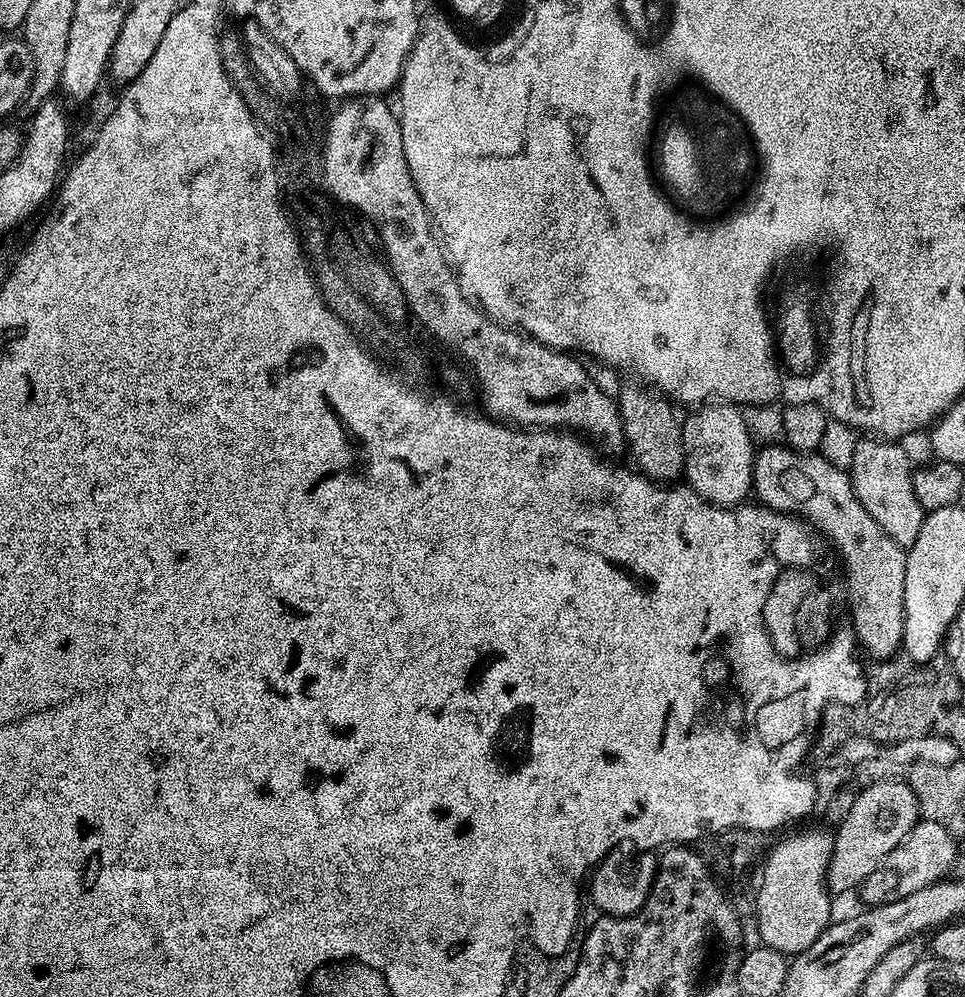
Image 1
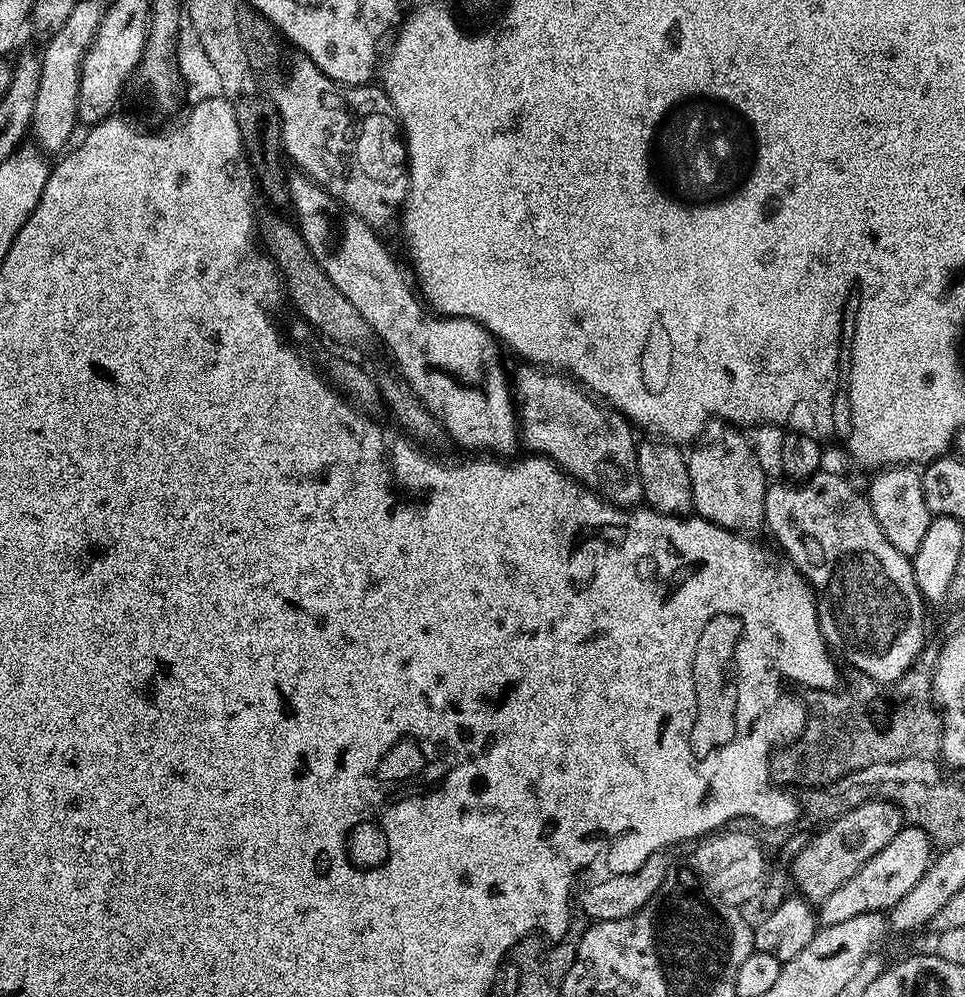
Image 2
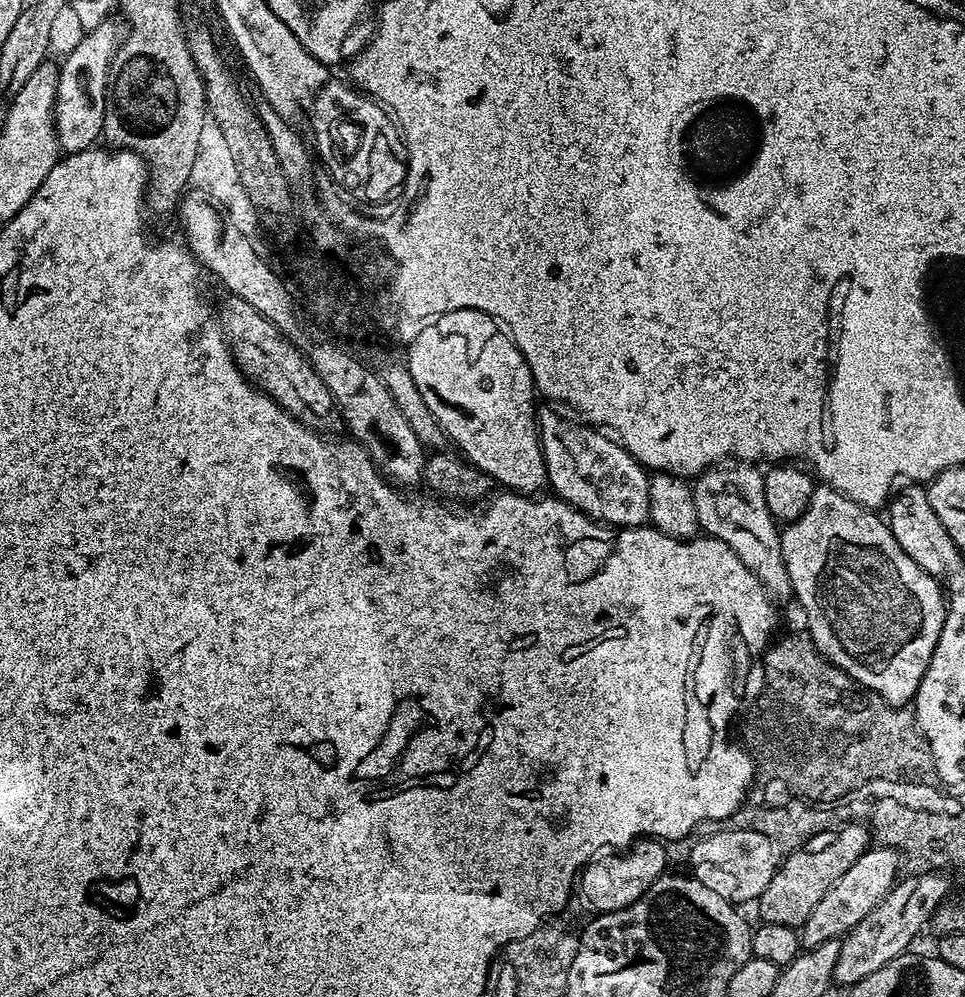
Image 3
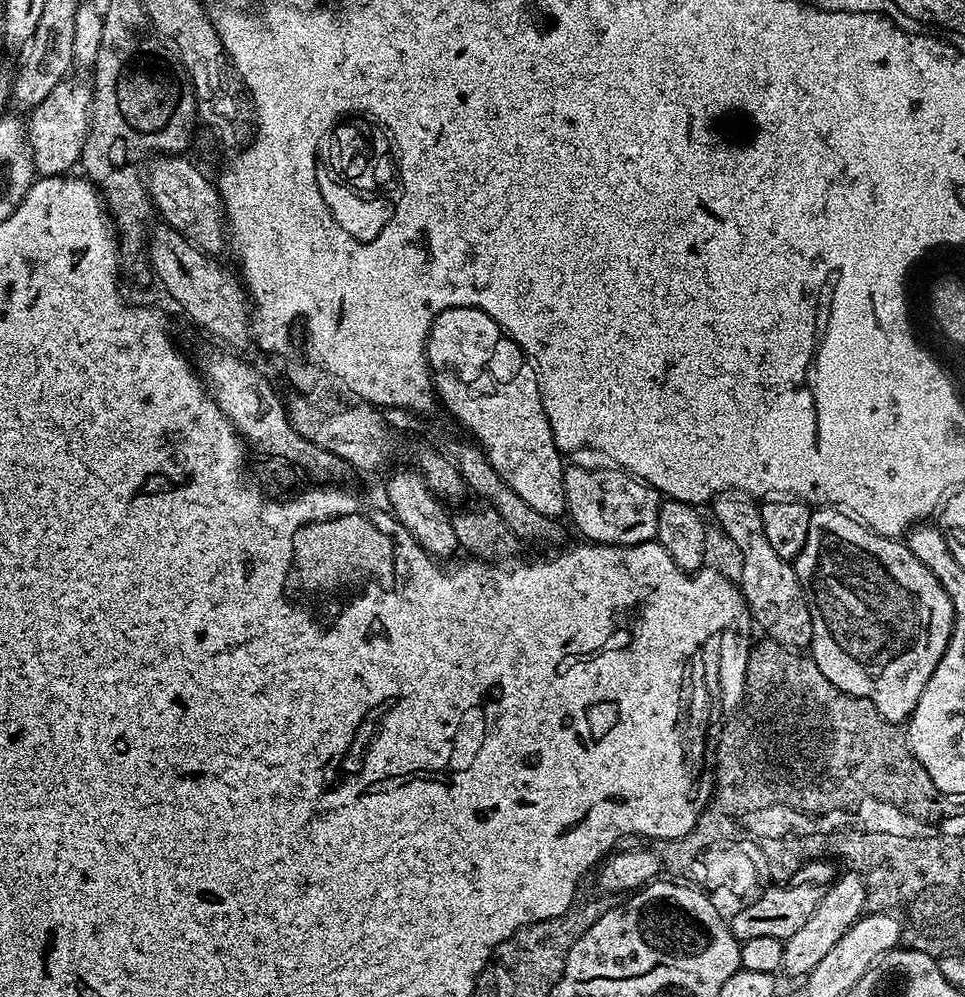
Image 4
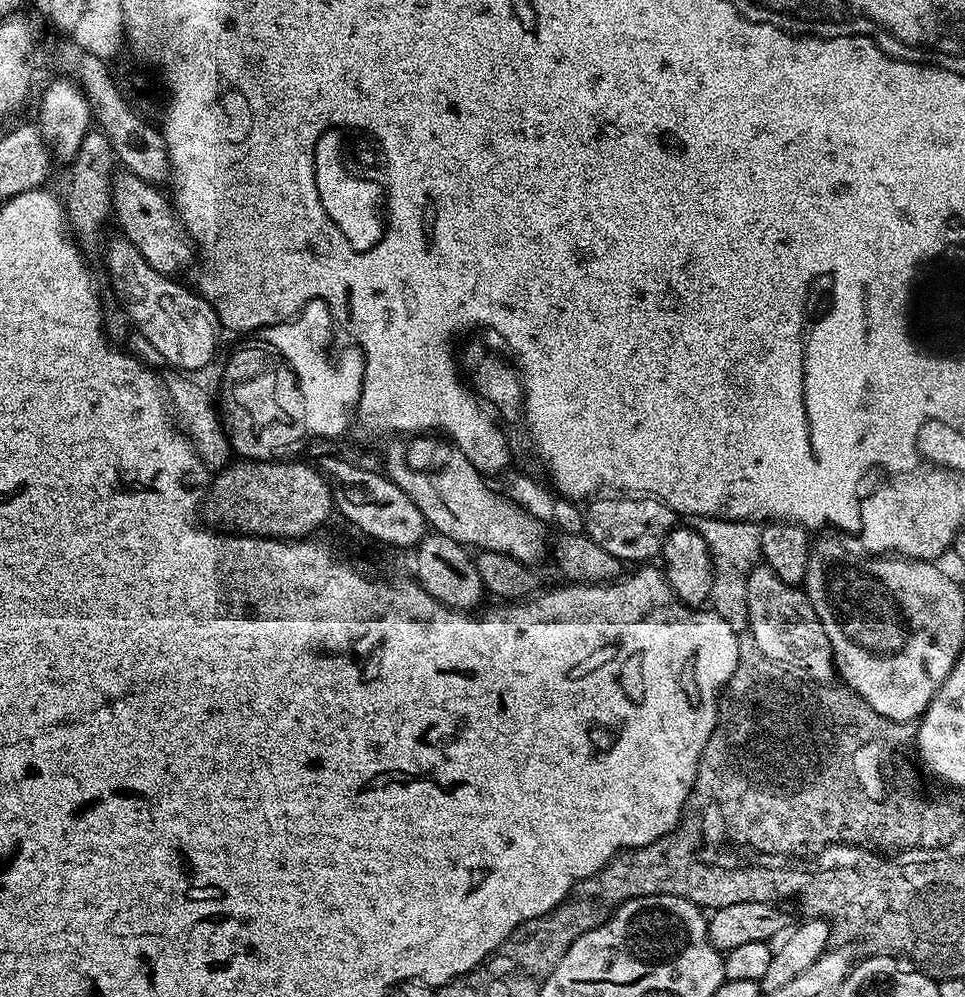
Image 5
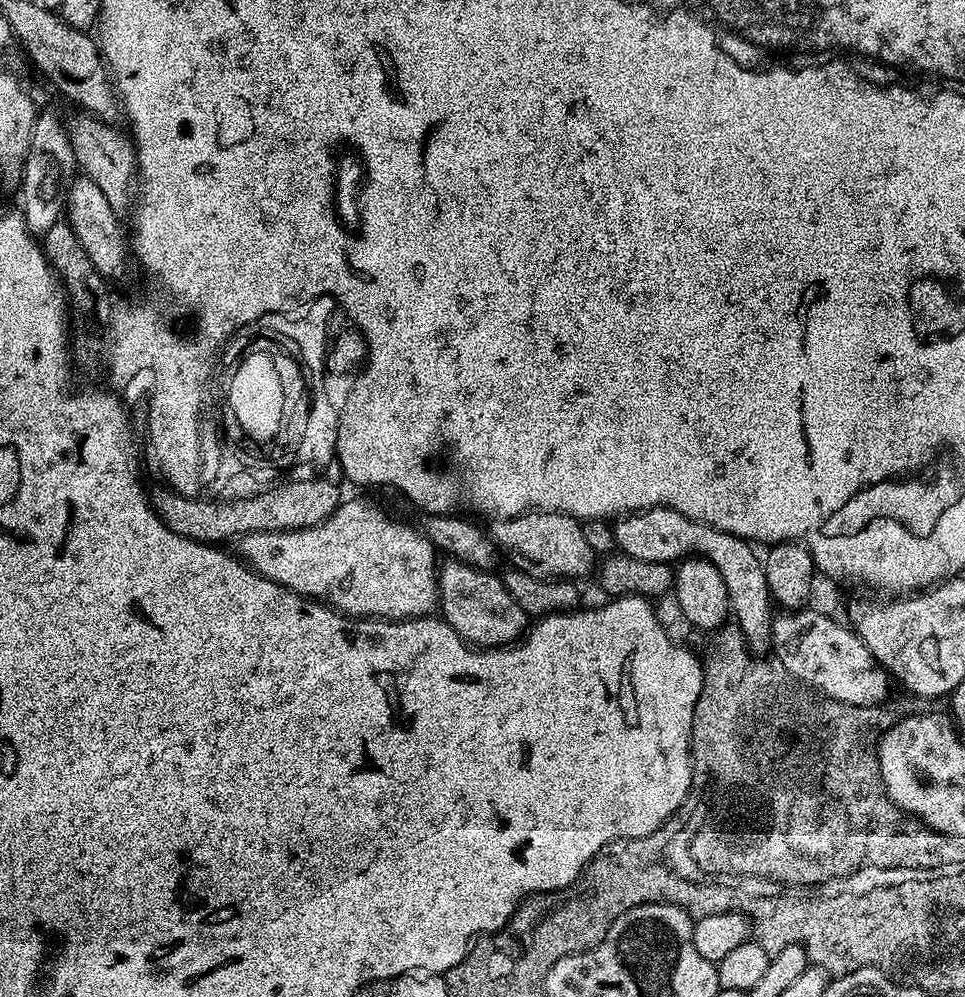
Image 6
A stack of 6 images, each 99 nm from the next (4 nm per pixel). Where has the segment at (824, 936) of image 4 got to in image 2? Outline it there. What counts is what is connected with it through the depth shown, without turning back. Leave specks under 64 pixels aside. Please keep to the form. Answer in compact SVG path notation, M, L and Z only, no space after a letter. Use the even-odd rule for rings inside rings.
M905 826L892 839L890 846L882 846L854 878L850 878L843 886L838 886L830 898L818 905L818 920L823 926L838 926L838 922L847 922L849 918L858 918L858 914L867 912L884 912L890 910L914 886L918 886L918 878L926 874L929 864L934 859L934 845L930 837L920 828Z

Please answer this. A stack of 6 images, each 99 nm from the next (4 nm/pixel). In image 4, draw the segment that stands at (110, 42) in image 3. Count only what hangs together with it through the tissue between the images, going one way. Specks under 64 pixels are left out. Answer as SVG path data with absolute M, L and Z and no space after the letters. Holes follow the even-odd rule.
M72 79L58 82L43 102L31 109L29 116L32 117L26 120L32 165L40 176L63 176L71 173L80 163L88 122L92 118L92 89L87 79Z

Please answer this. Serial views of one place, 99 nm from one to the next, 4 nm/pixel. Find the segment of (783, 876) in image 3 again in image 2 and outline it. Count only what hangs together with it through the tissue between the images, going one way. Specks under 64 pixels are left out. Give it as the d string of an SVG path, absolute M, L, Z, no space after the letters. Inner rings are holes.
M871 799L841 813L825 827L828 828L825 832L817 831L806 848L796 855L790 871L795 891L809 904L820 905L830 898L830 894L834 894L834 890L838 890L838 886L854 878L854 874L858 874L858 870L862 870L862 866L866 866L866 862L870 862L870 858L874 858L882 846L890 846L905 824L900 805L890 800Z

